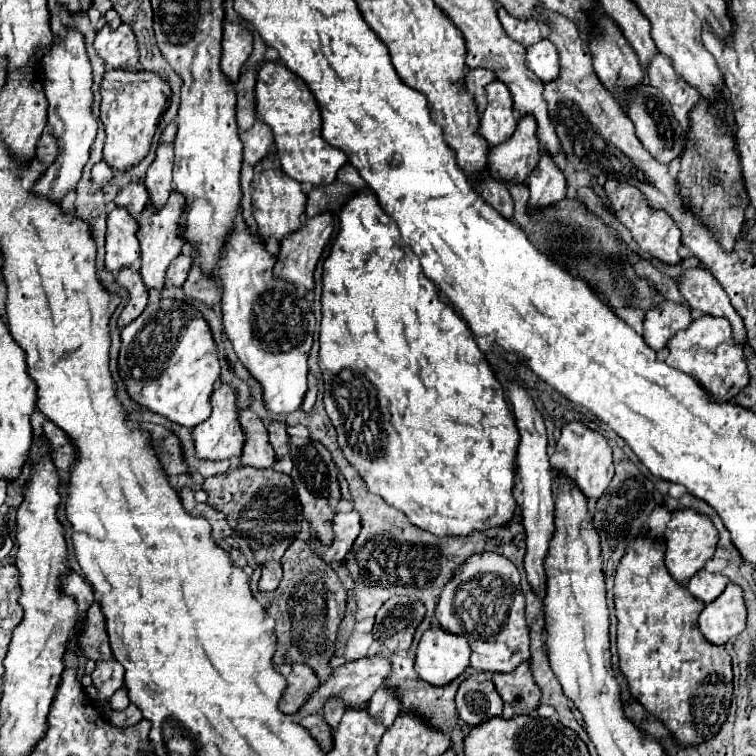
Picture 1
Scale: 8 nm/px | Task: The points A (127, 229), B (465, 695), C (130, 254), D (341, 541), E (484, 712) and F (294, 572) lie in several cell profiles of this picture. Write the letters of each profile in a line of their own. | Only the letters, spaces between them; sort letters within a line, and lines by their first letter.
A C
B E
D
F

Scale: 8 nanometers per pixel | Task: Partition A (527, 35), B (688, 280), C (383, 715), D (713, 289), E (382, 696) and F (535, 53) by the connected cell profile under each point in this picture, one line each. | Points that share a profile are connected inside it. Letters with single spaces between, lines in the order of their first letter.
A
B D
C E
F

